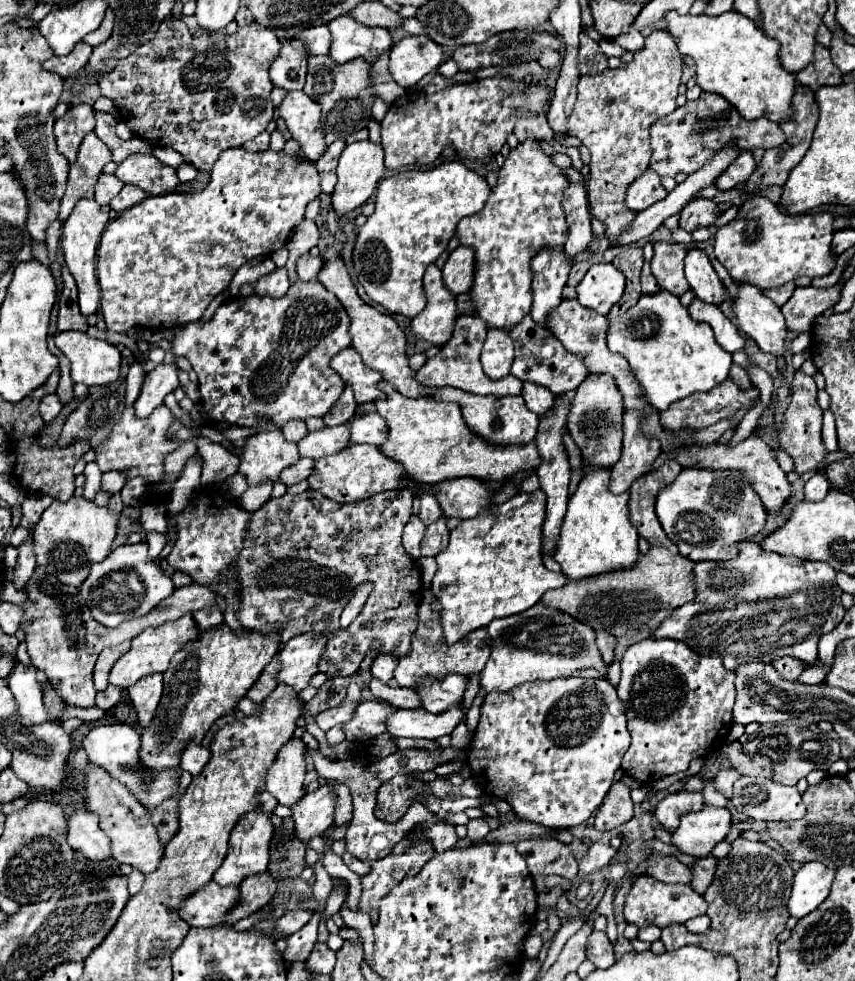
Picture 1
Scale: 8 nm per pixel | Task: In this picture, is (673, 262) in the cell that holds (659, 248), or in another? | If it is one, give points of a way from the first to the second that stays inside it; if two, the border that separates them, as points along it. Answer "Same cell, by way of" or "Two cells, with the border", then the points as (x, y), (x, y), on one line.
Same cell, by way of (664, 257)

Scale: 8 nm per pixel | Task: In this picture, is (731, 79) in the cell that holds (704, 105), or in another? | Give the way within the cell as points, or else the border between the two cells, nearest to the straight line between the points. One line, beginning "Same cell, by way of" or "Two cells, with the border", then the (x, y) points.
Two cells, with the border (703, 90), (723, 97), (747, 120), (766, 117), (766, 119), (780, 124)

